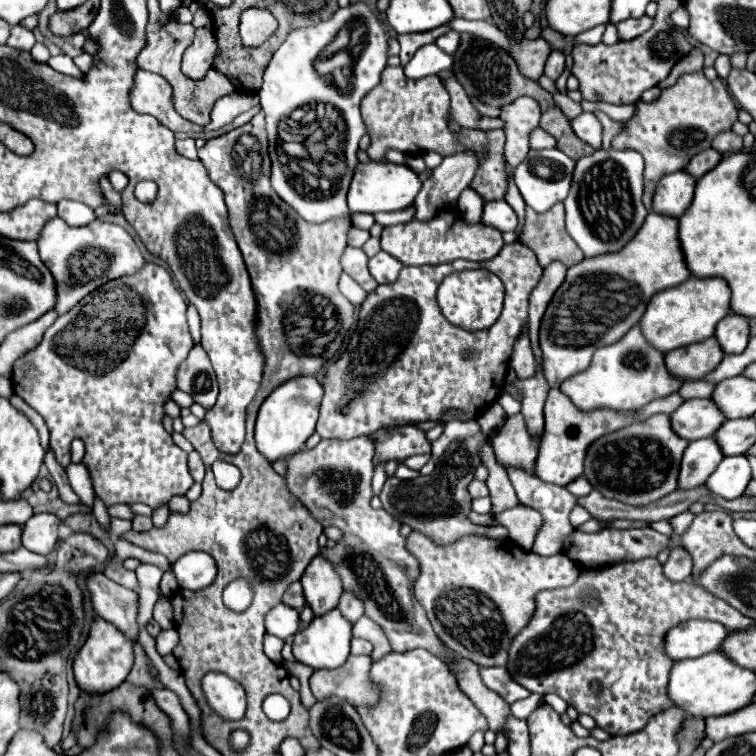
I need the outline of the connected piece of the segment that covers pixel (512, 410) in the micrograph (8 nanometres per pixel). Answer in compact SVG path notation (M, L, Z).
M508 392L500 394L498 402L500 402L500 406L506 410L506 414L508 414L508 416L512 416L512 414L518 414L518 412L520 412L520 402L518 402L518 400L514 400Z

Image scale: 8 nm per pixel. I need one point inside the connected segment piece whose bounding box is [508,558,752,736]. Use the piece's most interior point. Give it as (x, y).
(608, 626)

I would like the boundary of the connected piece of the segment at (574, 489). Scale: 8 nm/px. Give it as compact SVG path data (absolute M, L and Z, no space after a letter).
M580 476L578 480L572 480L570 484L566 484L564 486L570 494L574 494L574 496L586 496L586 494L590 494L590 490L592 490L592 484L586 480L586 476Z

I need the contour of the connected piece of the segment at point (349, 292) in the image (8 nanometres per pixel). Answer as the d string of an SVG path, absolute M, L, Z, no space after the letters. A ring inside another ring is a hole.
M340 278L338 288L340 288L340 292L342 292L354 306L360 306L360 304L364 302L364 298L368 296L358 282L346 282L346 278Z

